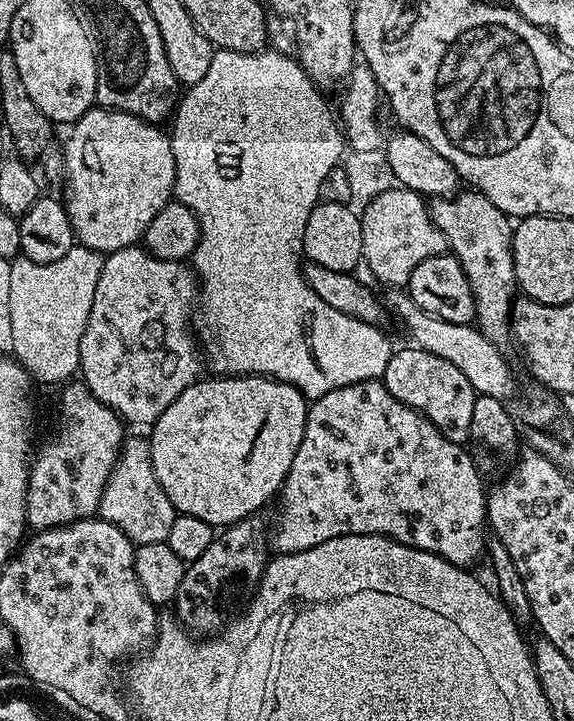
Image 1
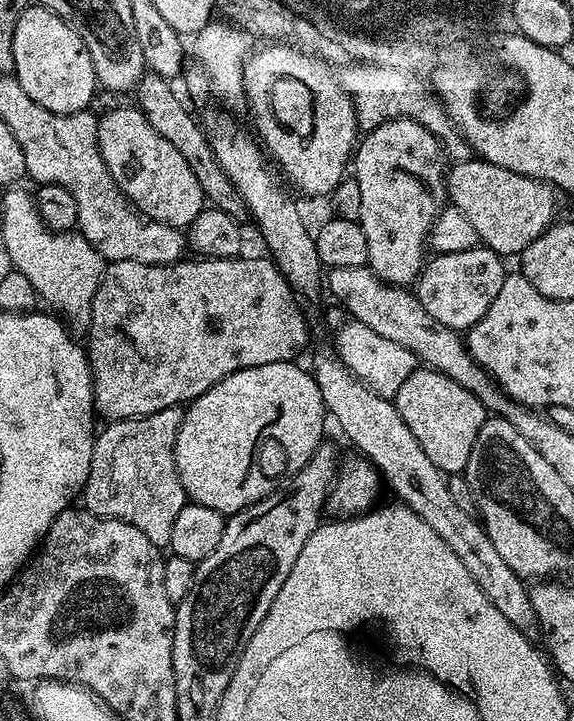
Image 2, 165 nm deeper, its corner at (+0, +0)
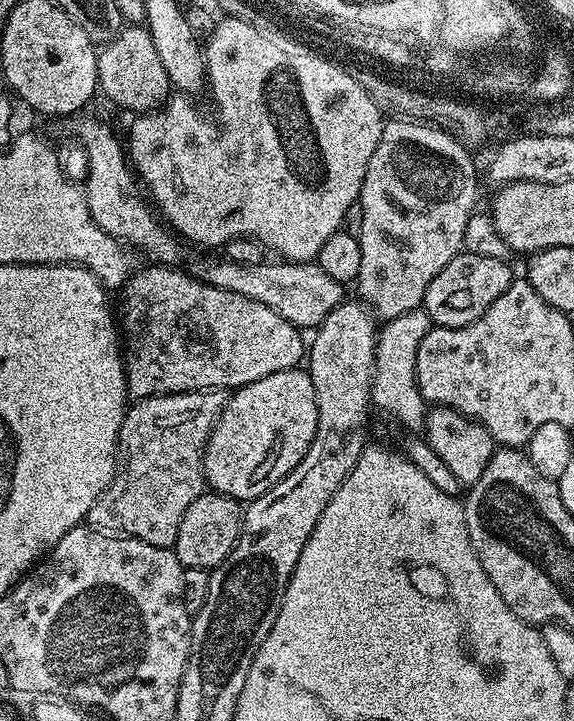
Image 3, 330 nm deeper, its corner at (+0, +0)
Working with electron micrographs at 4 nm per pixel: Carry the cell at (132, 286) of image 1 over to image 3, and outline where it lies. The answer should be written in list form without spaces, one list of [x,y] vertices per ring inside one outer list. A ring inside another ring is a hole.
[[[148,266],[133,271],[132,275],[119,289],[120,308],[118,304],[118,332],[122,337],[122,355],[128,395],[133,401],[145,400],[151,396],[165,396],[175,392],[207,392],[209,390],[235,390],[250,382],[258,382],[258,378],[266,378],[266,374],[278,374],[282,370],[297,367],[306,356],[306,340],[303,340],[301,329],[295,328],[282,314],[274,314],[270,306],[262,306],[262,302],[254,302],[254,298],[246,298],[242,294],[234,294],[230,290],[222,290],[218,286],[203,284],[187,271],[179,272],[176,266]]]

